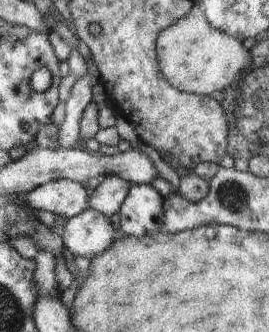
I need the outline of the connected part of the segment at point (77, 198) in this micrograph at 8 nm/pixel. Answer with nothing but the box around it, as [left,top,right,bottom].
[24,179,88,219]

